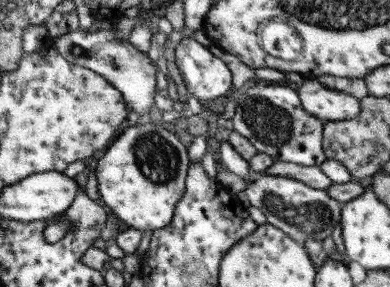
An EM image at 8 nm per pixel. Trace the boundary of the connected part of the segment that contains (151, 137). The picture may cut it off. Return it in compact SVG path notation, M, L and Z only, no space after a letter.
M153 122L126 127L104 150L104 154L93 162L97 180L97 191L101 202L108 207L116 219L127 227L149 233L166 226L174 213L174 208L184 190L186 168L188 168L187 148L184 147L170 127Z

